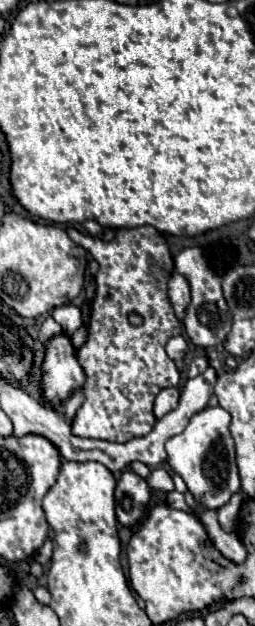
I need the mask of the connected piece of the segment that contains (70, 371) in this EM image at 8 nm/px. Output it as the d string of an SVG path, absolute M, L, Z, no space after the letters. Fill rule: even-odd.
M61 334L51 338L45 350L47 354L43 360L43 396L49 402L59 404L67 400L71 390L83 386L85 374L83 368L77 364L77 356L69 336Z

